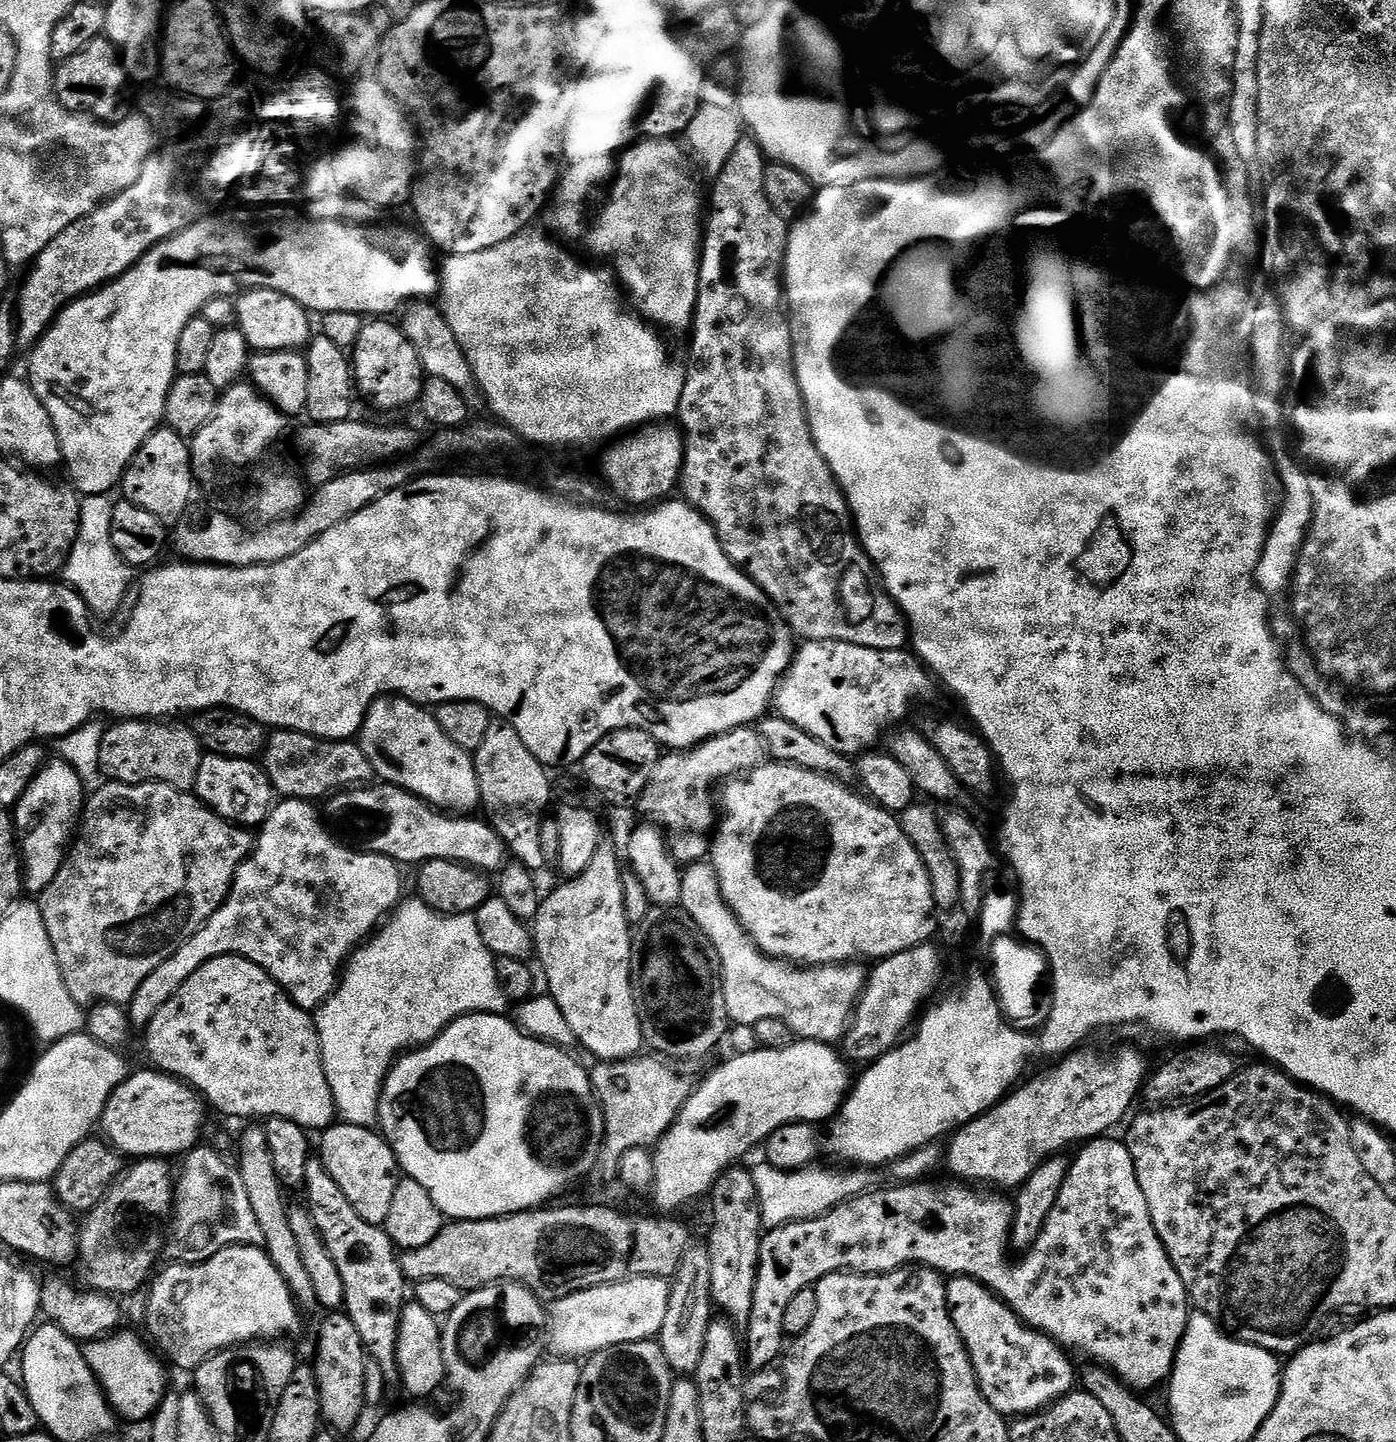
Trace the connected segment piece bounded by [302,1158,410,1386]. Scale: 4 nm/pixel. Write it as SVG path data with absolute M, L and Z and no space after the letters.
M310 1158L306 1162L302 1195L308 1199L307 1210L314 1218L314 1226L318 1226L318 1234L322 1234L326 1250L330 1250L330 1258L334 1258L334 1266L338 1266L338 1274L342 1274L342 1287L346 1289L342 1309L344 1315L354 1322L367 1359L378 1364L384 1383L388 1386L399 1385L398 1330L406 1303L404 1295L407 1292L409 1295L410 1284L402 1274L396 1245L381 1225L366 1222L366 1218L350 1206L338 1182L330 1178L330 1170L326 1170L318 1158Z

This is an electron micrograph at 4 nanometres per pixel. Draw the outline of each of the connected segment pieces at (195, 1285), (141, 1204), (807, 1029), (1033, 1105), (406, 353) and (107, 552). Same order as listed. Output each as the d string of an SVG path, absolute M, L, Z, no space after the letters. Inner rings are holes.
M238 1244L200 1264L169 1263L167 1267L147 1289L148 1332L180 1368L195 1370L213 1352L288 1338L284 1336L300 1328L301 1309L263 1247Z
M140 1158L133 1164L136 1165L129 1172L127 1169L83 1217L84 1224L82 1220L78 1228L75 1279L85 1289L116 1298L124 1298L127 1292L136 1292L149 1283L152 1267L156 1259L161 1259L166 1225L173 1213L174 1176L168 1165L171 1163L164 1158Z
M711 863L687 865L680 877L680 904L710 938L720 959L720 977L724 980L726 1010L733 1025L751 1026L762 1018L778 1018L790 1026L793 1037L835 1045L843 1041L852 1022L856 1004L864 993L869 973L860 962L797 966L768 956L744 931L740 919L729 908Z
M1084 1046L1068 1053L1059 1062L1053 1063L1056 1065L1049 1072L1044 1072L1033 1080L1025 1079L989 1112L983 1112L981 1116L974 1117L969 1124L964 1124L951 1133L947 1141L949 1144L948 1152L946 1148L946 1164L948 1160L949 1170L956 1175L953 1177L960 1182L981 1180L982 1183L988 1184L984 1186L995 1186L1000 1190L1008 1190L1004 1188L1016 1190L1026 1182L1026 1178L1030 1178L1030 1174L1034 1174L1034 1170L1038 1170L1043 1160L1063 1153L1068 1150L1064 1148L1070 1147L1071 1144L1080 1146L1089 1140L1111 1133L1108 1131L1124 1115L1127 1117L1133 1111L1132 1103L1138 1100L1138 1093L1144 1087L1146 1079L1144 1056L1136 1048L1116 1048L1107 1056L1104 1052L1095 1052L1088 1047Z
M372 318L363 325L361 334L351 353L354 369L354 388L364 395L368 404L380 412L396 412L417 403L422 394L426 373L418 358L418 350L404 336L399 327L392 325L388 318Z
M107 495L86 496L80 501L79 532L74 548L62 573L63 581L80 593L89 611L104 616L114 613L122 604L136 572L114 549L112 540L114 502Z

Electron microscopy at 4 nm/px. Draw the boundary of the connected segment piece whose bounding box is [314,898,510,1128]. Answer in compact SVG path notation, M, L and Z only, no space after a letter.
M407 900L397 904L375 935L352 953L336 991L314 1012L326 1082L345 1124L372 1128L377 1123L384 1079L401 1054L431 1044L458 1018L476 1012L504 1014L510 1008L508 995L498 982L496 957L482 942L475 915L447 916L426 906L424 900Z

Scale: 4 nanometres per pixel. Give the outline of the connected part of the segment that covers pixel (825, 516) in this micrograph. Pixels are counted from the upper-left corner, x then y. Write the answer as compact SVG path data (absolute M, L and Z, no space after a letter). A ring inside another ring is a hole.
M742 138L736 149L730 154L730 158L724 163L722 171L715 177L716 185L712 188L712 213L709 216L707 213L707 224L702 232L700 293L696 299L696 315L690 329L692 349L688 352L688 360L686 359L684 389L678 413L678 424L684 434L684 465L680 471L678 492L687 503L709 520L716 530L716 537L720 539L720 544L724 547L724 552L735 562L737 568L743 568L745 574L768 596L773 608L780 613L780 617L788 623L789 628L801 641L837 640L874 650L903 649L910 640L904 613L896 607L891 596L881 594L881 585L874 582L872 562L864 555L864 550L860 546L860 538L854 531L854 521L852 512L848 509L848 499L832 476L828 463L820 457L820 451L812 437L812 428L808 424L808 412L804 409L800 383L796 380L792 355L792 326L782 307L786 300L784 259L788 253L790 228L770 206L770 198L766 198L768 165L769 161L766 159L764 151L756 145L755 140Z

